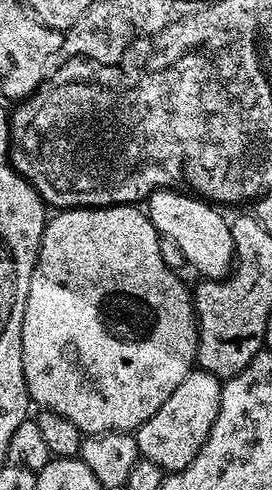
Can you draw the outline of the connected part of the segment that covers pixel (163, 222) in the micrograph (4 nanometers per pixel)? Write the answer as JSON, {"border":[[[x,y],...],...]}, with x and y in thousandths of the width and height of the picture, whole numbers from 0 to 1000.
{"border":[[[585,388],[563,392],[544,402],[544,439],[559,461],[581,471],[585,484],[614,482],[662,502],[688,541],[732,555],[732,565],[765,571],[809,571],[824,563],[846,561],[860,543],[860,488],[846,476],[846,459],[835,443],[816,443],[798,422],[776,420],[761,410],[739,404],[717,404],[699,396],[673,396],[654,388]]]}

